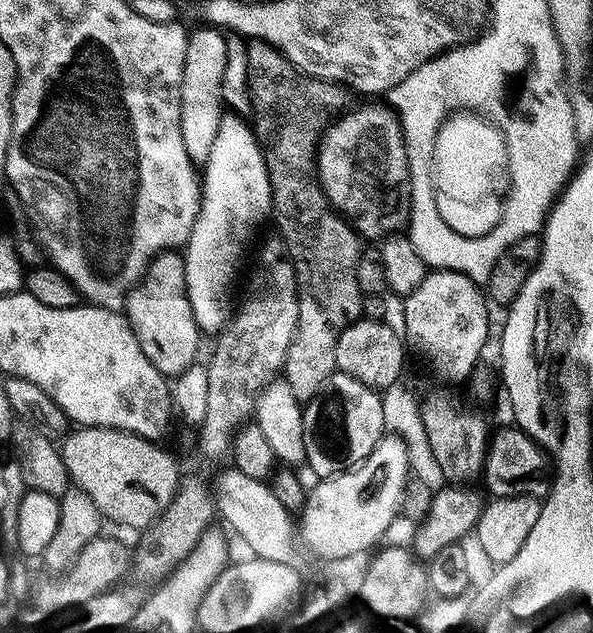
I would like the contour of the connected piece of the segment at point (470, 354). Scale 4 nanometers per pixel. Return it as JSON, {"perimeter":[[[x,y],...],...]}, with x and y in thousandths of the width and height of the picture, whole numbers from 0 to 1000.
{"perimeter":[[[761,425],[718,427],[707,457],[681,468],[683,523],[688,540],[723,572],[723,580],[744,599],[757,605],[782,607],[803,588],[813,572],[818,540],[825,536],[826,474],[813,449],[794,444]]]}

